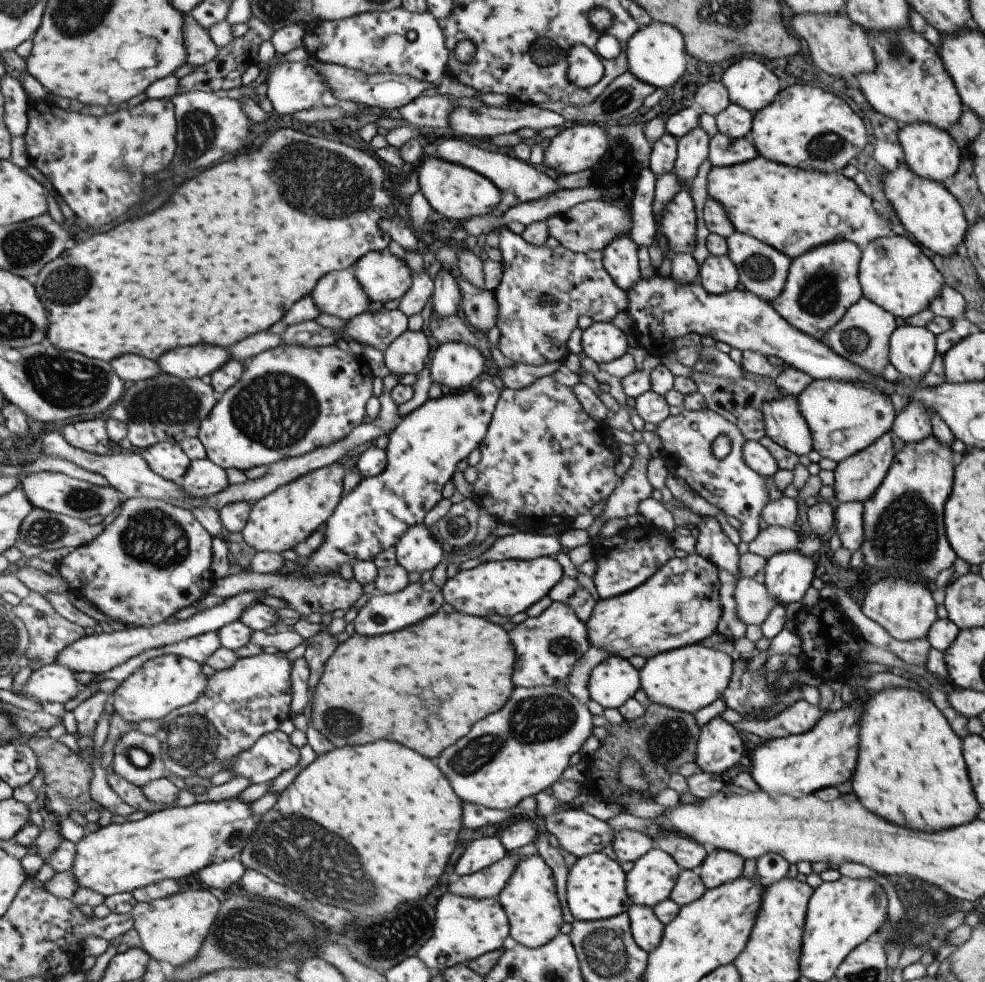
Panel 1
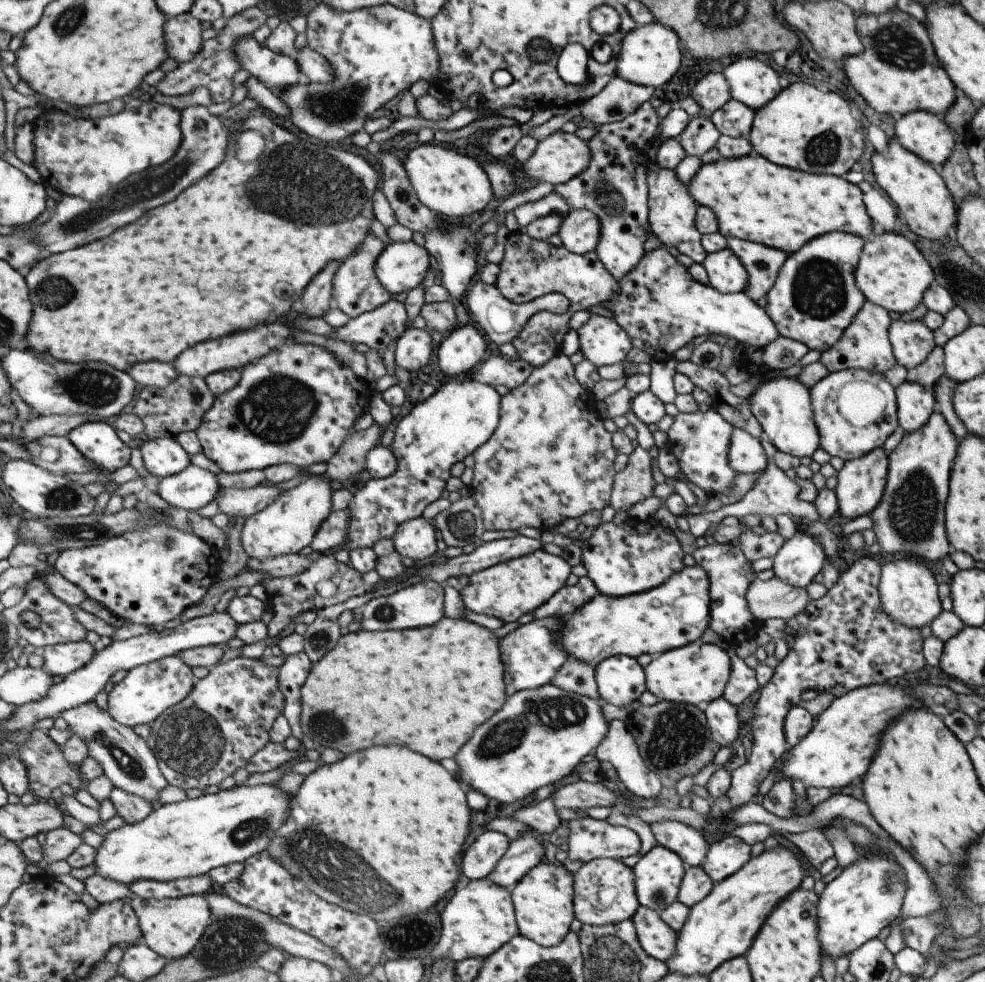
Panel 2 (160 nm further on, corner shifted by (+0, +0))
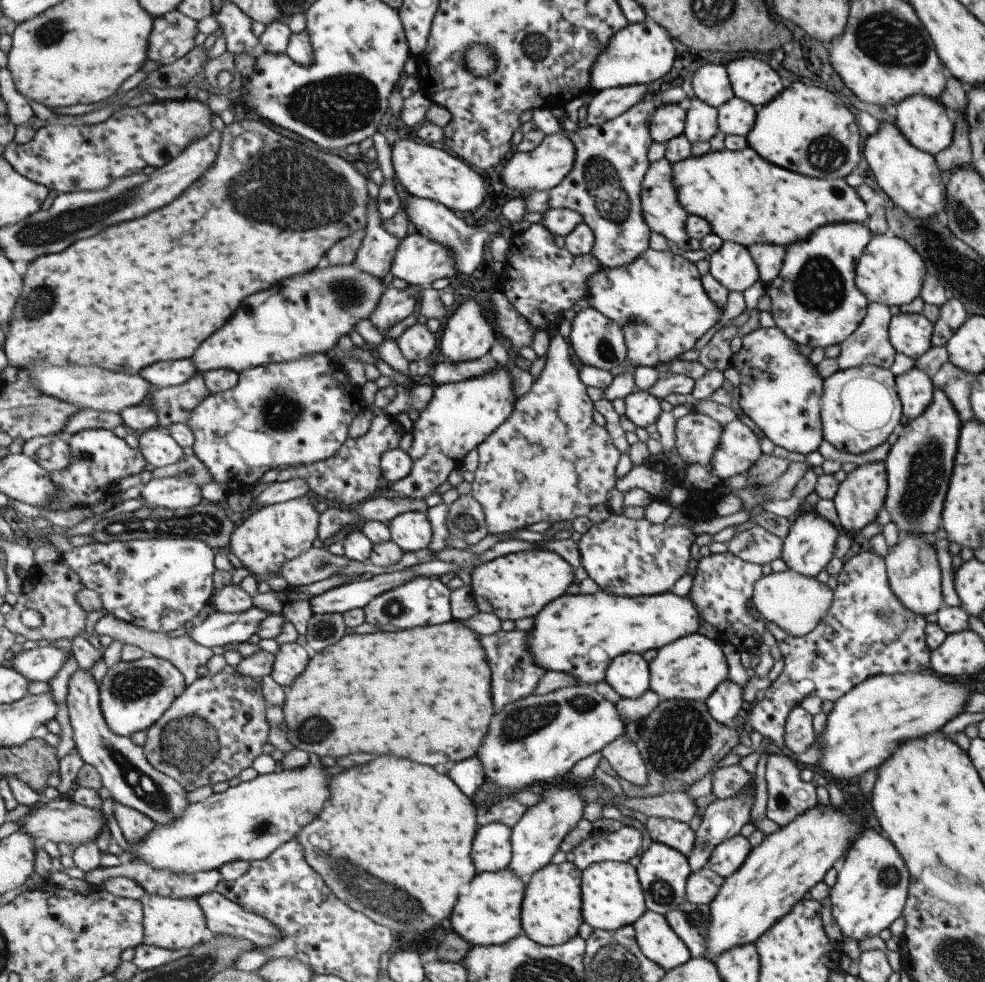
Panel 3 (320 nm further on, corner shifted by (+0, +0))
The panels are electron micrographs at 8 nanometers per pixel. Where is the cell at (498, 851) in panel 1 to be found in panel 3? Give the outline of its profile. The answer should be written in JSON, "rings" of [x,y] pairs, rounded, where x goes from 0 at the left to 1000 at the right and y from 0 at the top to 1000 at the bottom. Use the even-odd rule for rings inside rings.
{"rings":[[[510,837],[487,841],[479,872],[486,889],[505,888],[518,882],[522,872],[521,843]]]}

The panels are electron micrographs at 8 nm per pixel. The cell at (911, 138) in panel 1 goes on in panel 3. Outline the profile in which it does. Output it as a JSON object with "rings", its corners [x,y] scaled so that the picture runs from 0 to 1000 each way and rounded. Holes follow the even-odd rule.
{"rings":[[[928,96],[914,102],[909,114],[908,127],[929,151],[947,159],[965,145],[969,126],[952,101]]]}

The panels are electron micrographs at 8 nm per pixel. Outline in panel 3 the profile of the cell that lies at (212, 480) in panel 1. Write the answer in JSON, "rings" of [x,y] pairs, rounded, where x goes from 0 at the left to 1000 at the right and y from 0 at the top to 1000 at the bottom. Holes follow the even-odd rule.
{"rings":[[[185,485],[158,487],[143,496],[142,506],[147,516],[154,518],[187,518],[206,511],[204,495],[193,490],[188,492]]]}

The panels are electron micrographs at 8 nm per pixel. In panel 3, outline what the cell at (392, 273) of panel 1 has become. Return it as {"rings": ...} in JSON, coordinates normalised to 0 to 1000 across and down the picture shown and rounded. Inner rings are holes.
{"rings":[[[423,235],[407,245],[397,278],[415,290],[431,294],[446,283],[465,285],[463,257]]]}

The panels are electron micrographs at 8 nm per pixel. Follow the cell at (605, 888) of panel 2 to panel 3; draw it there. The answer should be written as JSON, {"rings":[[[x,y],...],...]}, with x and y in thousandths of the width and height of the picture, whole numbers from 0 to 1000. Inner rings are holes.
{"rings":[[[610,877],[602,879],[591,888],[591,932],[602,946],[621,948],[642,942],[656,928],[645,883],[639,879]]]}

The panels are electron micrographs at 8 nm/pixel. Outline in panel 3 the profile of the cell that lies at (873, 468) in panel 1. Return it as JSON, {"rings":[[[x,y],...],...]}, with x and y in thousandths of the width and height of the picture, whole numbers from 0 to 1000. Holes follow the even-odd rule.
{"rings":[[[895,470],[879,471],[859,483],[858,488],[851,493],[851,498],[845,507],[851,534],[857,544],[872,547],[872,541],[888,530],[890,521],[897,514],[899,495],[899,481]]]}

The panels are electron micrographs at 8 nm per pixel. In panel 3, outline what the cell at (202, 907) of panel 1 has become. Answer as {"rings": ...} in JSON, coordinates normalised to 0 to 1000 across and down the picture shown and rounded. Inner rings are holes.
{"rings":[[[149,909],[144,914],[147,925],[148,962],[184,967],[204,962],[213,952],[208,928],[199,914],[177,915]]]}

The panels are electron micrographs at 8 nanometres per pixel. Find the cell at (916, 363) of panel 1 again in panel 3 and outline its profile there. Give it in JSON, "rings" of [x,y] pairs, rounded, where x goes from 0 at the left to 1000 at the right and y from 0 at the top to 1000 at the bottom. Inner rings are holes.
{"rings":[[[913,319],[902,328],[902,345],[909,358],[929,367],[944,353],[946,328],[937,319]]]}

